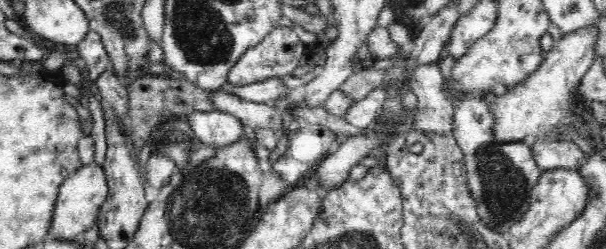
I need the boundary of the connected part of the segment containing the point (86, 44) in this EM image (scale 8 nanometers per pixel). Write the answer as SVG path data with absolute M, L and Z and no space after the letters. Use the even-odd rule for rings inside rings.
M89 30L85 35L85 38L83 38L81 42L78 42L76 46L79 57L83 59L87 65L91 80L97 81L99 76L101 76L105 70L111 71L112 74L119 76L117 75L117 72L113 71L113 67L111 67L111 59L109 59L109 55L107 55L107 51L105 51L105 44L102 43L101 35L98 32Z

